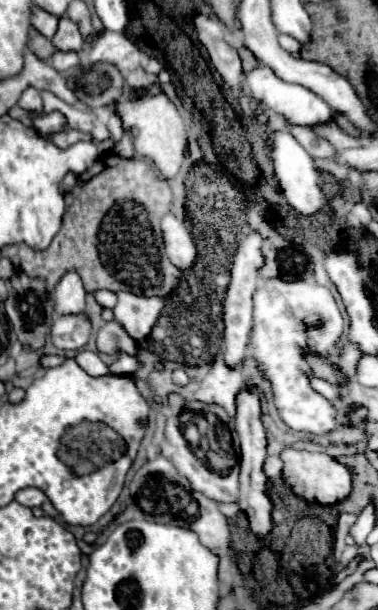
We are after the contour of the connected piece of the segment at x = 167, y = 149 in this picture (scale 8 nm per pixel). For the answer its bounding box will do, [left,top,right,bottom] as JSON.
[117,93,189,179]

